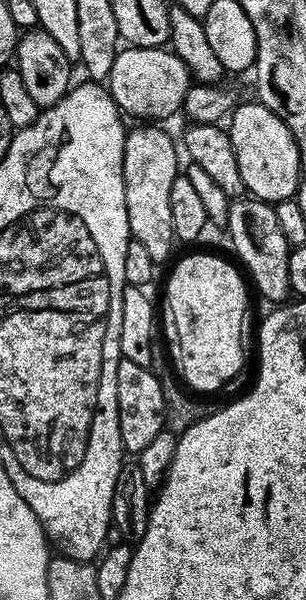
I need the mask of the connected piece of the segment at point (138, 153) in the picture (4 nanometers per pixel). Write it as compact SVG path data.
M139 124L136 130L127 130L125 152L123 153L123 183L125 184L125 204L129 212L126 229L130 237L149 251L149 256L157 264L170 263L171 249L177 246L173 232L173 216L169 212L169 191L173 180L180 177L180 151L177 142L170 138L162 125Z

